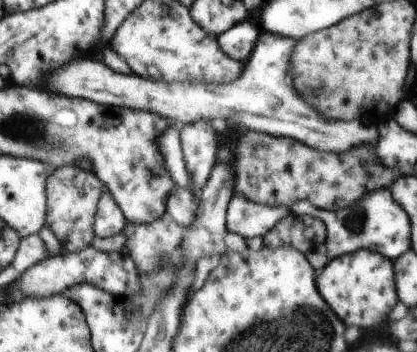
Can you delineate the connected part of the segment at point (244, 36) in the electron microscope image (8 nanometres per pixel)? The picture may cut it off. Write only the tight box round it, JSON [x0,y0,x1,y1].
[217,17,261,62]

